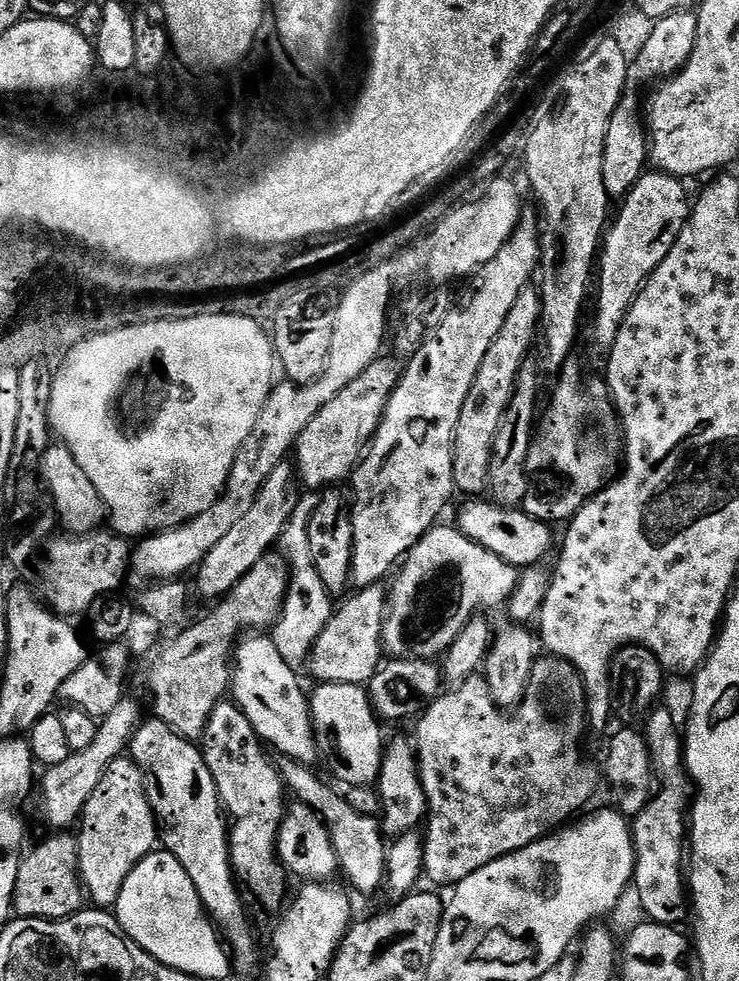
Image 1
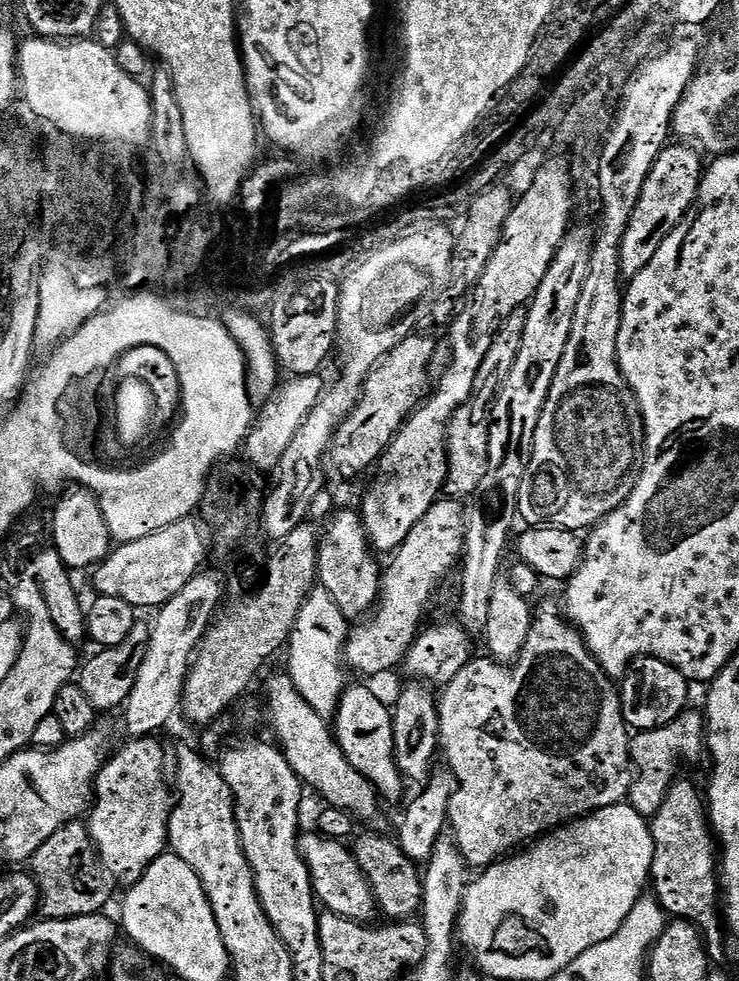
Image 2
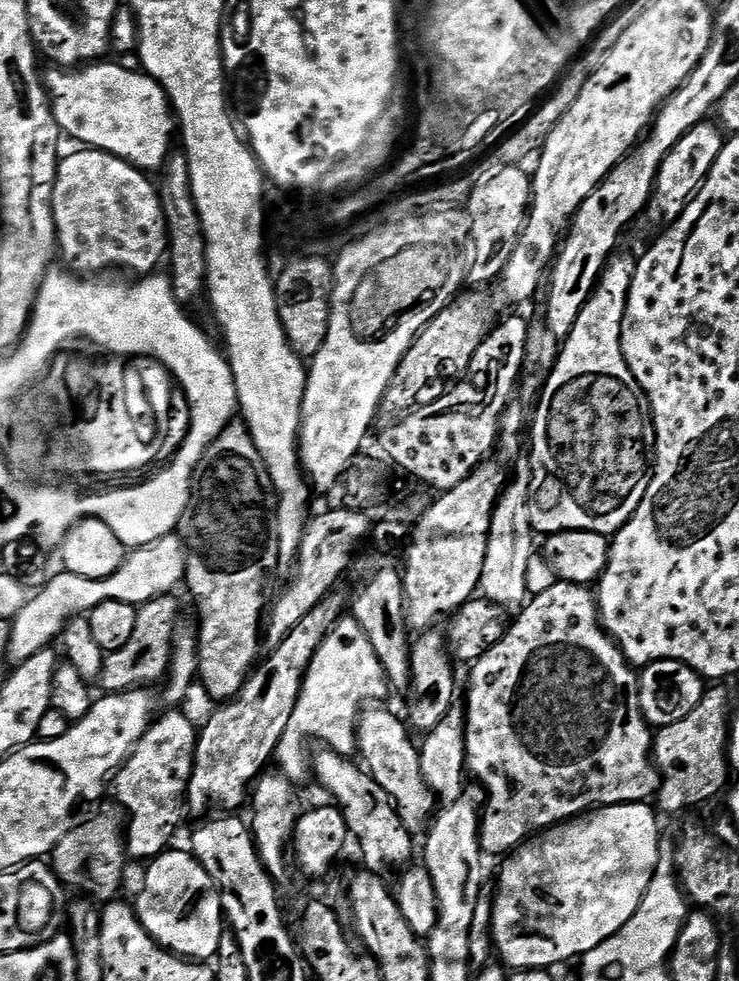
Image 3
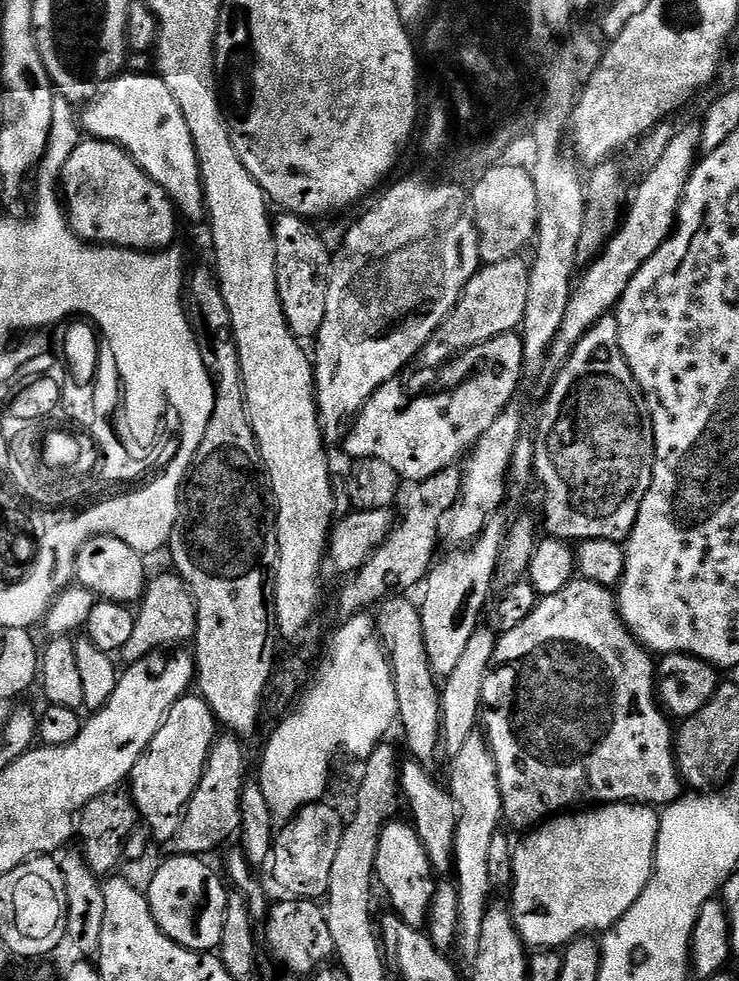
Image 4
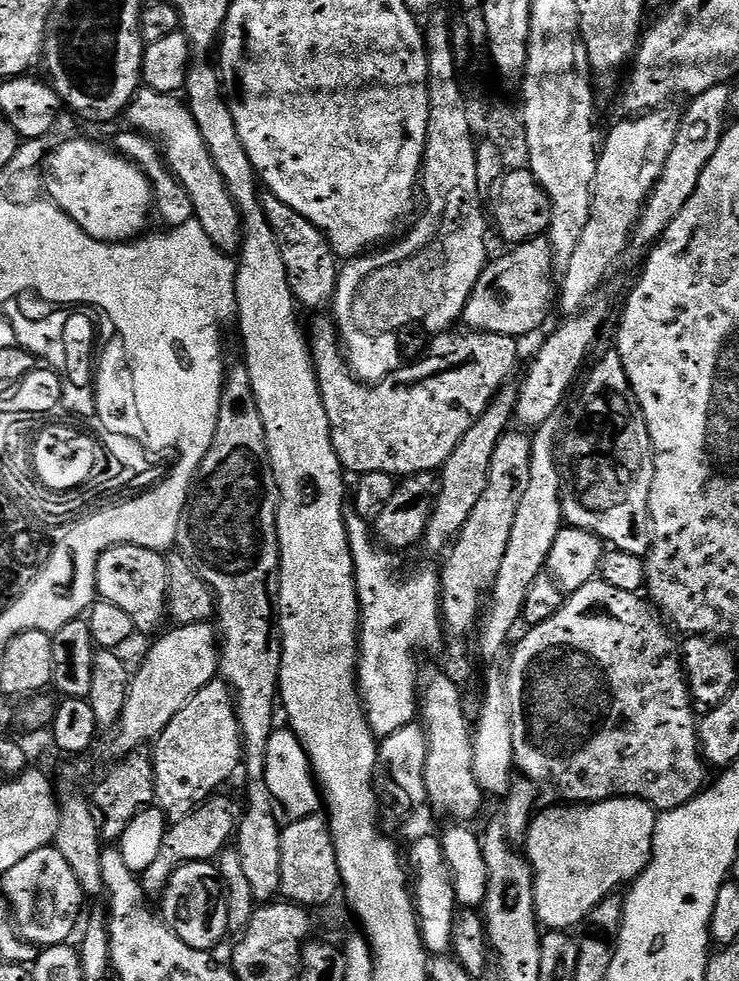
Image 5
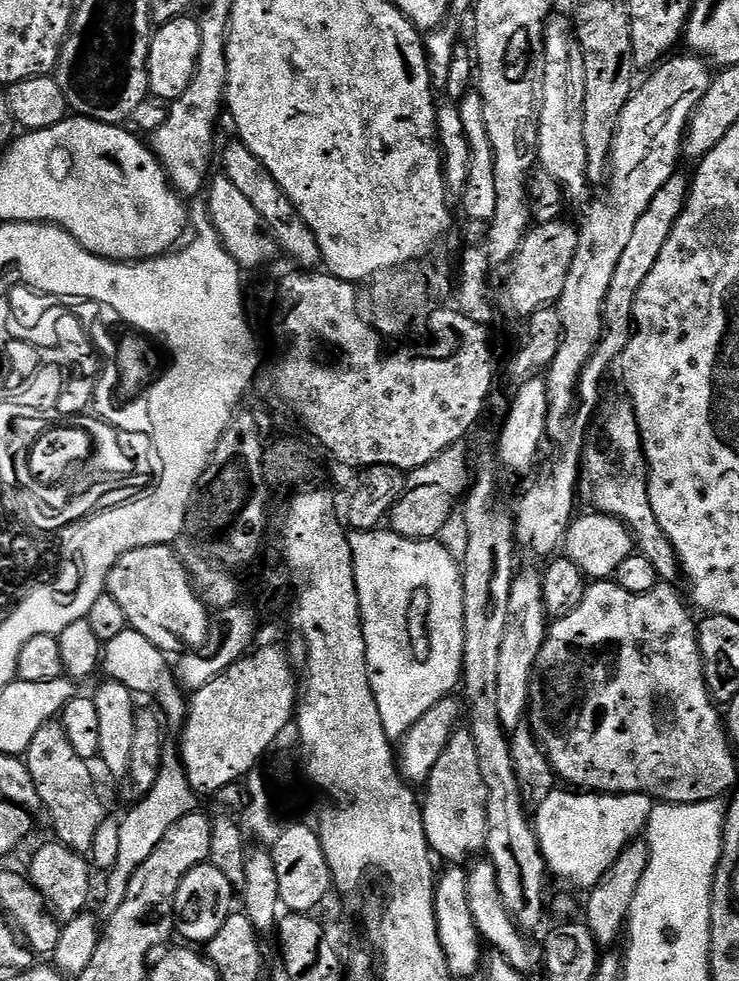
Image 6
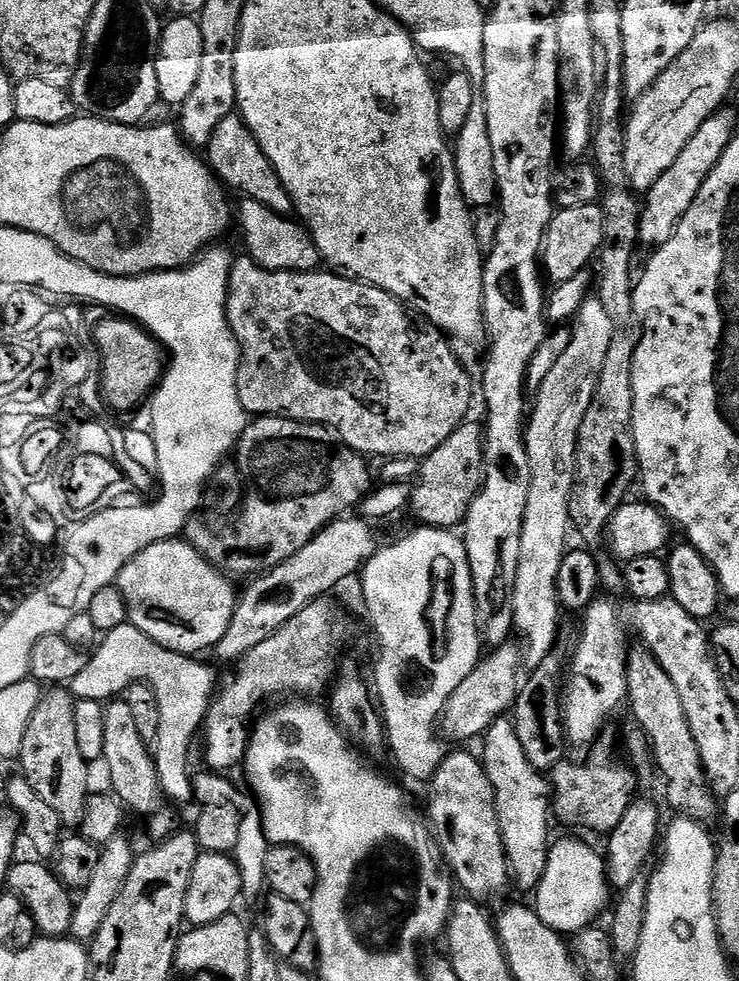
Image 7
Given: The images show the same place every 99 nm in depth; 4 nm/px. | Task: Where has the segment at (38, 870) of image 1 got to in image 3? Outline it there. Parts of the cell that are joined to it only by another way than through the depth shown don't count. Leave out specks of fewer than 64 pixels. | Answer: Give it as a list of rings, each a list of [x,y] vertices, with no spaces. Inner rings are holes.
[[[115,807],[92,816],[88,821],[77,823],[58,842],[56,849],[50,854],[50,867],[60,879],[65,889],[73,888],[76,894],[93,902],[111,902],[121,895],[120,887],[124,884],[124,860],[126,861],[126,816],[123,811]]]

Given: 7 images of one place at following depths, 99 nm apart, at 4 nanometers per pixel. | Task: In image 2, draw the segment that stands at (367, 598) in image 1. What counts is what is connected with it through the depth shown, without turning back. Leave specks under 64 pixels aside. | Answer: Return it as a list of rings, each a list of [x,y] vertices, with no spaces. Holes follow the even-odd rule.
[[[441,498],[420,519],[418,526],[406,534],[396,549],[392,560],[382,572],[380,599],[374,611],[361,619],[349,631],[348,643],[344,645],[343,659],[347,667],[364,676],[380,676],[399,665],[411,650],[424,620],[424,611],[436,592],[436,587],[448,576],[452,567],[459,565],[464,550],[464,525],[466,508],[459,499]]]

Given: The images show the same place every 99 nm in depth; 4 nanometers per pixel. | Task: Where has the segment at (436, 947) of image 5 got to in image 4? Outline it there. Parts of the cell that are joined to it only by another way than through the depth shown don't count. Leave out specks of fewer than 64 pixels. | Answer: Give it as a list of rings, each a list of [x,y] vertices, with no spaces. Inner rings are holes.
[[[396,818],[385,824],[378,838],[375,879],[384,887],[384,892],[388,895],[388,900],[392,903],[391,911],[400,919],[404,920],[412,928],[423,929],[428,923],[428,911],[432,909],[432,899],[436,893],[437,877],[430,858],[426,854],[426,846],[422,846],[422,838],[418,838],[416,829],[411,823],[401,821]]]

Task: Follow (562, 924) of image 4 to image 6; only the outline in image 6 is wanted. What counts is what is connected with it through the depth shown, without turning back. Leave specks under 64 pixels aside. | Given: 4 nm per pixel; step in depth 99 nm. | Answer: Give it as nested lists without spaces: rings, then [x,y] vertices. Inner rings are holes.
[[[554,790],[542,802],[542,806],[534,809],[534,827],[540,843],[540,853],[544,855],[547,871],[552,872],[560,880],[573,884],[576,888],[590,890],[614,866],[618,854],[637,839],[636,836],[645,831],[648,819],[654,807],[652,797],[645,792],[621,792],[619,794],[597,794],[591,790]]]

